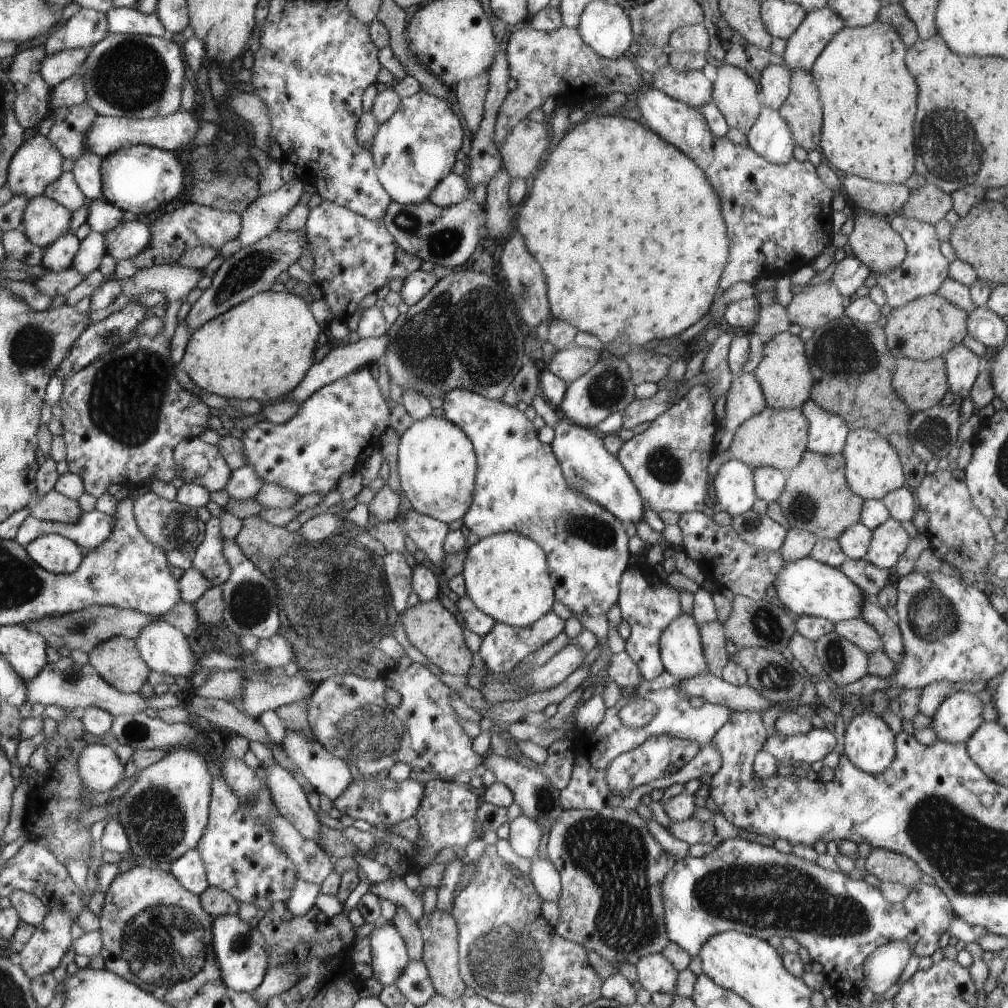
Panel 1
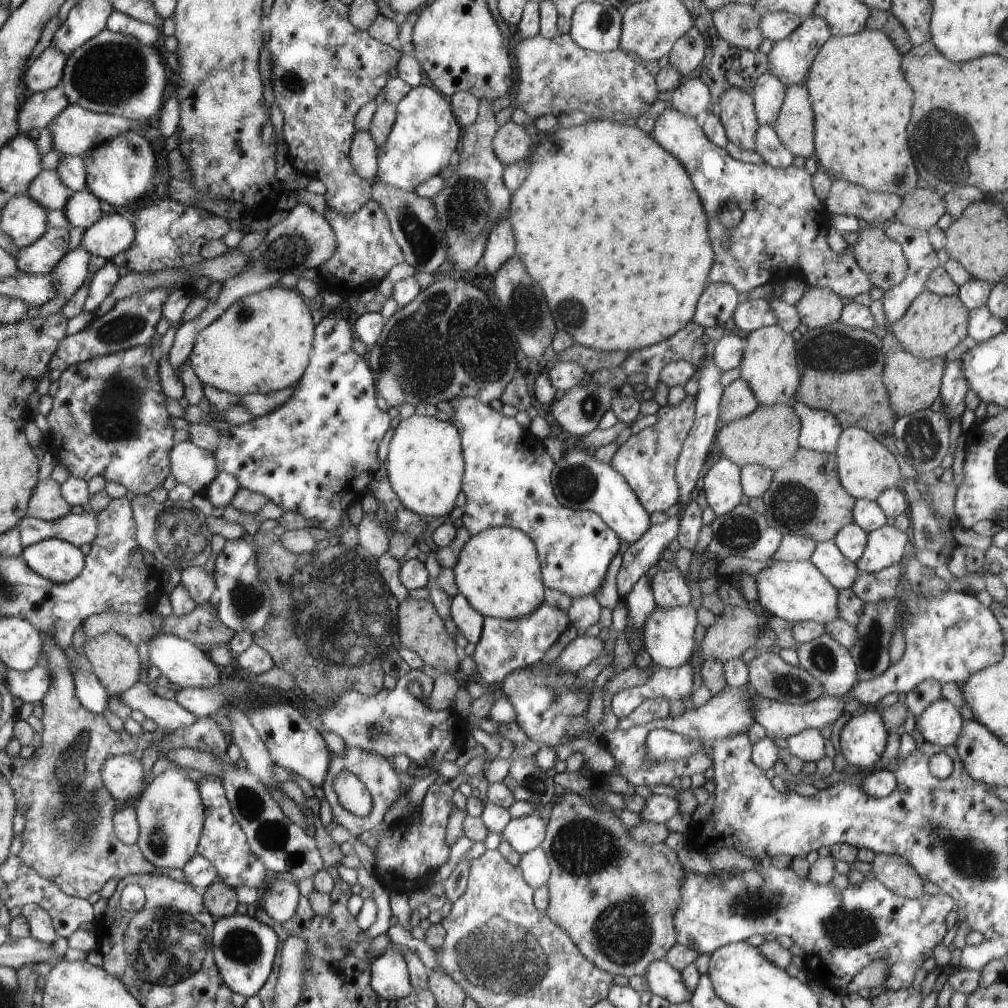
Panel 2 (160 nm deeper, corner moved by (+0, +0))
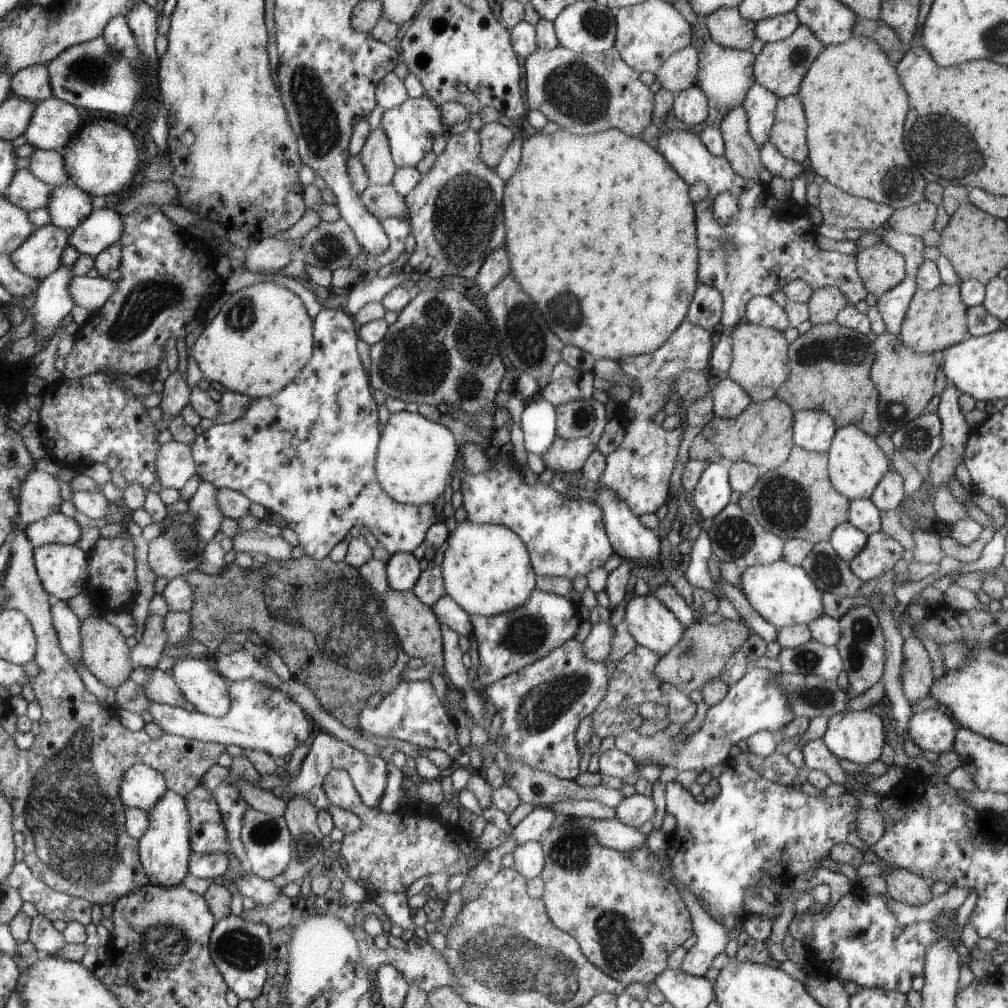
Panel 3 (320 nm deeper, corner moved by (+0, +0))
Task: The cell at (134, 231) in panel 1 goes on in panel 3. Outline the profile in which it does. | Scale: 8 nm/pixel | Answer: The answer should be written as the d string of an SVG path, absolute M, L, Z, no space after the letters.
M108 207L97 209L69 233L68 241L80 255L95 258L98 253L119 240L123 228L122 216L115 210Z

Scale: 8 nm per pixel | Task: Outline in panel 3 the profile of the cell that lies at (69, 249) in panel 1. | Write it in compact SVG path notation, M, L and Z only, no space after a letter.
M52 222L37 228L37 230L9 256L16 270L19 270L23 275L40 281L49 277L61 266L61 254L65 246L69 244L69 233L69 231L56 226Z

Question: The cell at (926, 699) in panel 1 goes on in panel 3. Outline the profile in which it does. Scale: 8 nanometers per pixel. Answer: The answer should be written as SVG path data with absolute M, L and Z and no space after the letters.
M911 637L904 642L902 665L901 687L910 704L926 698L935 680L930 657L920 639Z

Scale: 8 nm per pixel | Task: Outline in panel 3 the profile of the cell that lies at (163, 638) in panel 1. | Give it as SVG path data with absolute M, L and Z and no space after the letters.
M186 656L172 668L173 679L199 713L221 717L229 712L232 699L228 698L228 681L208 664Z

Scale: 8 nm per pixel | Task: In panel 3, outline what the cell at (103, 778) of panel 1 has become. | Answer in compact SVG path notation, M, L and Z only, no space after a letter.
M138 763L131 767L123 777L121 801L126 808L150 812L165 796L167 789L168 783L161 771Z

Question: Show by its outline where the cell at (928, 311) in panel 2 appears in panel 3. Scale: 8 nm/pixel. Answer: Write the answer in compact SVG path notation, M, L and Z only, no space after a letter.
M942 283L931 291L918 288L906 310L899 337L907 347L917 353L936 355L954 346L954 343L970 338L967 331L967 306L960 296L959 285Z

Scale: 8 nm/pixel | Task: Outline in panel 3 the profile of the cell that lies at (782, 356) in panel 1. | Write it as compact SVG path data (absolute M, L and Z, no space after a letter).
M746 322L734 326L731 337L733 357L727 370L728 377L744 389L752 403L764 402L776 396L778 387L789 377L789 344L784 334L770 327Z

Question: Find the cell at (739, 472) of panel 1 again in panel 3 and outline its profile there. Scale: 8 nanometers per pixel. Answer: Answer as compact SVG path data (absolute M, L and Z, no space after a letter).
M710 463L700 475L689 502L703 519L714 518L730 502L729 463Z

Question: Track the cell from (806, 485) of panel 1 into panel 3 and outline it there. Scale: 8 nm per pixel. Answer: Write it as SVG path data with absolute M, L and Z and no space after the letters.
M794 445L786 462L783 462L778 468L765 470L748 492L753 502L751 513L757 523L785 541L804 539L813 544L829 541L834 529L848 520L851 500L834 490L828 474L828 459L827 452L810 452Z

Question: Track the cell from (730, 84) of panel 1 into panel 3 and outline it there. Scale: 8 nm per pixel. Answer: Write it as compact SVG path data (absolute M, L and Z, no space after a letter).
M743 104L733 108L718 127L725 146L723 157L730 163L732 170L746 180L760 182L763 164L759 146L749 133Z

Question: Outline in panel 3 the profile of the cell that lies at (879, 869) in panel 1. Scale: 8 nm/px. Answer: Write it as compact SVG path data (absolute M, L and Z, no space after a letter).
M898 867L883 878L888 886L886 896L898 902L922 906L934 898L930 891L931 885L912 871Z

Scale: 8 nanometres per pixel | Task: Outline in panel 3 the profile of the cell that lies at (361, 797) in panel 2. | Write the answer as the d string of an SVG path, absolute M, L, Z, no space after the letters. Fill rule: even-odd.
M330 770L324 779L323 789L332 804L351 810L361 818L361 827L356 832L344 835L338 854L346 860L347 876L363 885L369 895L376 892L405 893L418 878L430 878L438 873L448 873L461 880L463 906L478 898L483 891L485 884L474 878L474 858L466 854L466 842L473 838L468 838L468 833L464 833L458 824L447 822L439 812L428 812L413 807L413 804L398 808L394 813L386 813L386 810L378 807L368 808L345 770ZM446 826L459 828L459 832L444 832ZM444 836L448 836L448 840L444 840ZM450 836L458 838L458 846Z

